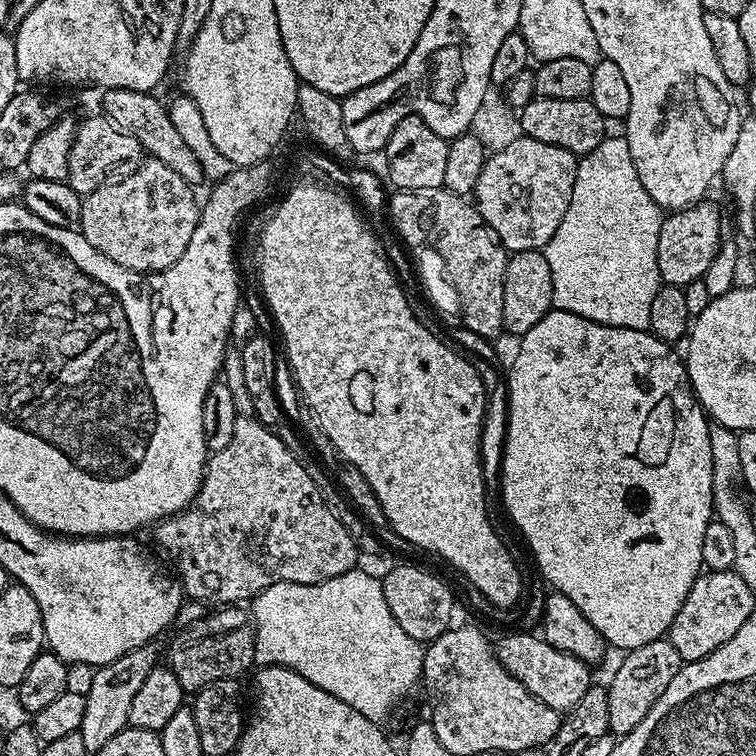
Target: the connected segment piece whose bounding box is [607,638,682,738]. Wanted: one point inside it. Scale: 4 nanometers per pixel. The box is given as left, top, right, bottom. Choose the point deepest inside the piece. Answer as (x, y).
(640, 679)

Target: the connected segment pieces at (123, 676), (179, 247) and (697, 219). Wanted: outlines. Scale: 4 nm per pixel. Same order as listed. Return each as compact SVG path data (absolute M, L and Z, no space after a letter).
M155 643L143 644L130 650L130 654L122 654L122 658L93 671L96 673L86 687L86 714L82 717L80 727L82 742L86 742L89 754L95 754L102 746L106 746L106 742L110 742L110 738L114 738L114 734L129 727L130 702L134 702L134 694L138 694L142 682L146 682L146 674L158 667L156 647Z
M145 159L130 175L113 179L83 197L78 231L90 246L94 246L94 250L106 254L106 258L118 262L118 266L142 273L161 272L174 266L174 262L186 254L194 226L198 226L202 204L199 199L196 201L192 192L195 192L193 185L185 182L182 174L174 174L174 170L170 170L170 166L162 166L162 162Z
M709 202L691 204L681 212L664 216L662 230L658 234L658 274L666 284L686 285L701 279L710 262L718 254L720 237L720 212Z

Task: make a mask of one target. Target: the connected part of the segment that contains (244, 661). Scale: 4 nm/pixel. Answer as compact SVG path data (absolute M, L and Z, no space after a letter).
M224 606L219 610L209 611L200 621L191 626L185 627L180 630L180 633L172 640L172 645L168 648L168 660L166 660L167 667L172 669L174 678L178 678L178 682L184 688L185 693L195 694L200 692L206 686L210 686L214 682L222 682L223 680L234 680L239 681L241 679L240 675L247 670L248 667L253 667L254 664L254 642L256 641L256 628L252 625L252 617L250 615L249 609L244 606Z

